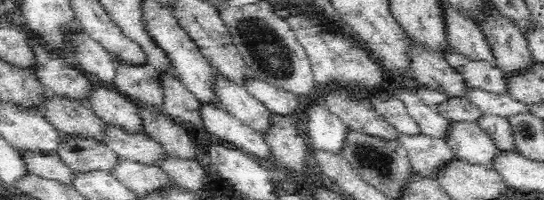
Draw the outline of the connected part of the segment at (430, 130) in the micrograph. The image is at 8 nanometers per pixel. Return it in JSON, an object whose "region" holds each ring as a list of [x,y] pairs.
{"region":[[[399,89],[396,91],[396,97],[407,106],[409,115],[421,126],[423,134],[443,142],[449,139],[452,122],[423,104],[418,94]]]}

